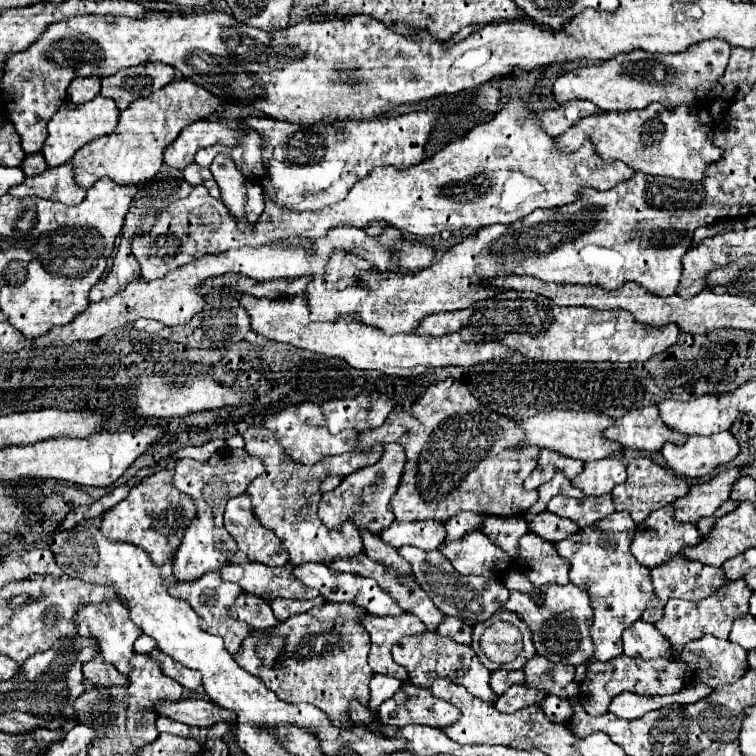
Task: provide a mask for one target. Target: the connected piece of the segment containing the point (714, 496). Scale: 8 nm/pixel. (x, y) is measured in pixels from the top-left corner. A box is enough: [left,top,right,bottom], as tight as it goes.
[673,469,741,523]

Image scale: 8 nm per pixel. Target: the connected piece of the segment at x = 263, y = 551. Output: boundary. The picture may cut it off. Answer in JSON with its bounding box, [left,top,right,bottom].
[225,493,289,567]

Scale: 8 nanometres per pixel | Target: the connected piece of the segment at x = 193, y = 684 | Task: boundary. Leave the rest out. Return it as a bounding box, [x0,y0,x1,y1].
[149,649,201,691]

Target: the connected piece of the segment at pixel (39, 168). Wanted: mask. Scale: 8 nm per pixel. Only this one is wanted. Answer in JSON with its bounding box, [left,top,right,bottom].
[19,151,49,177]

